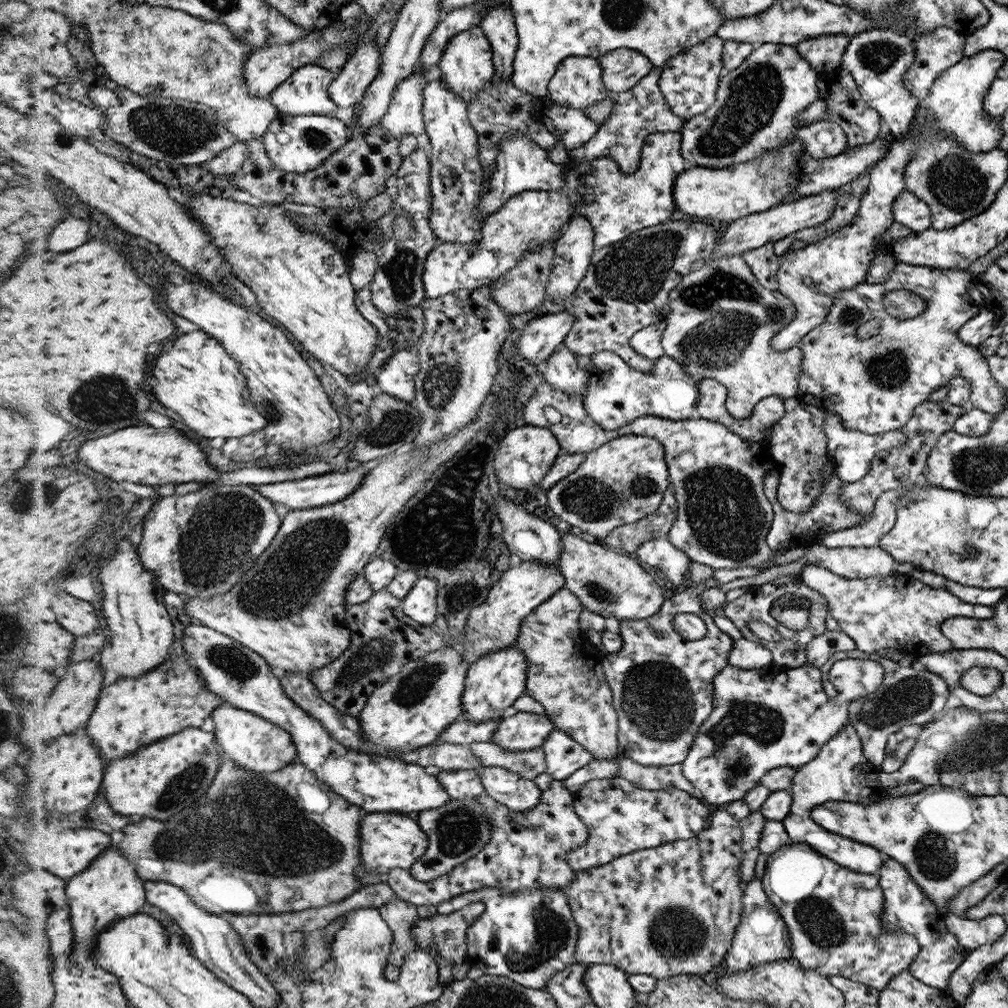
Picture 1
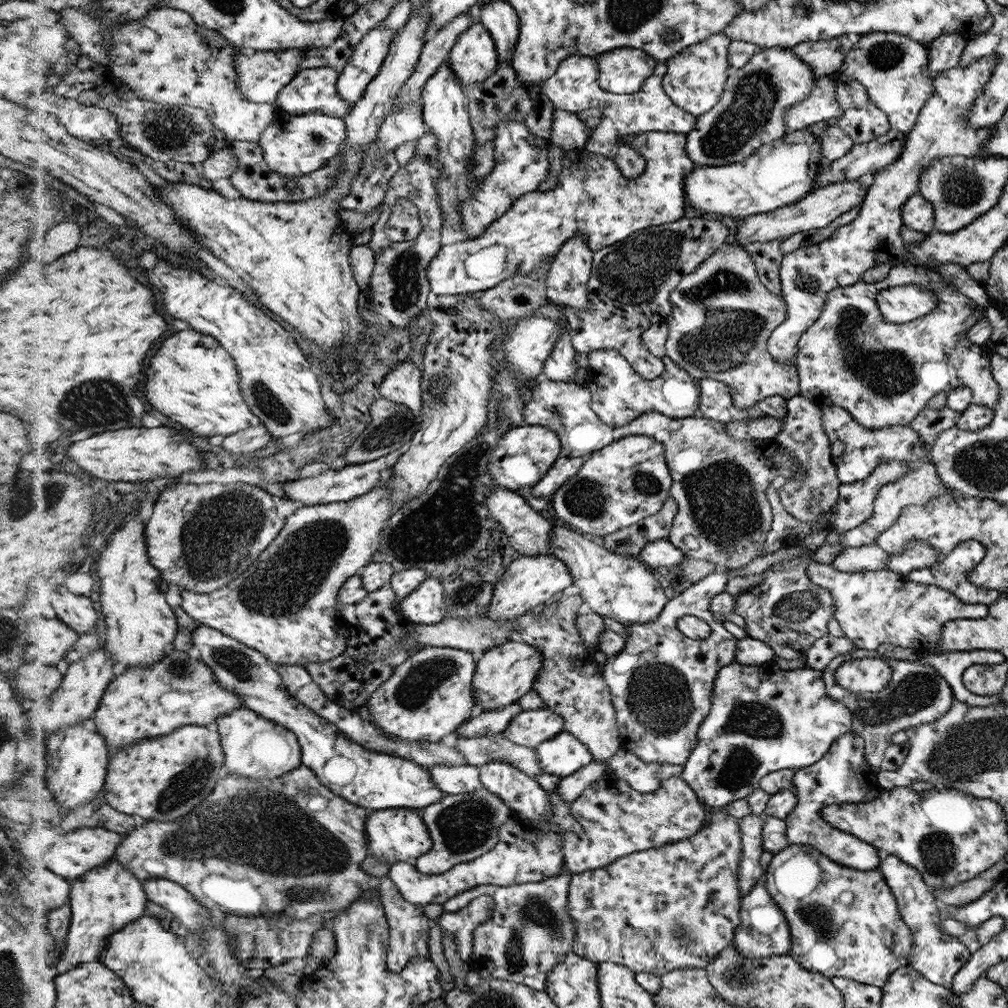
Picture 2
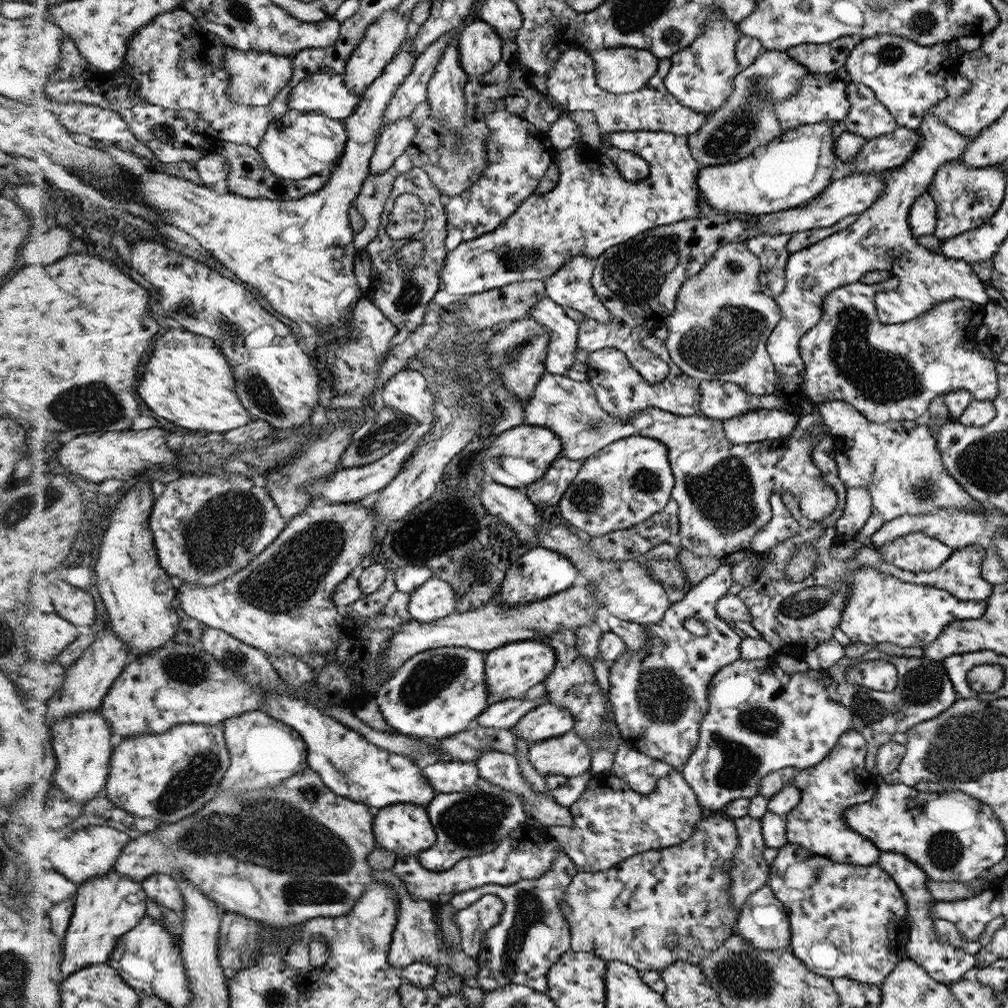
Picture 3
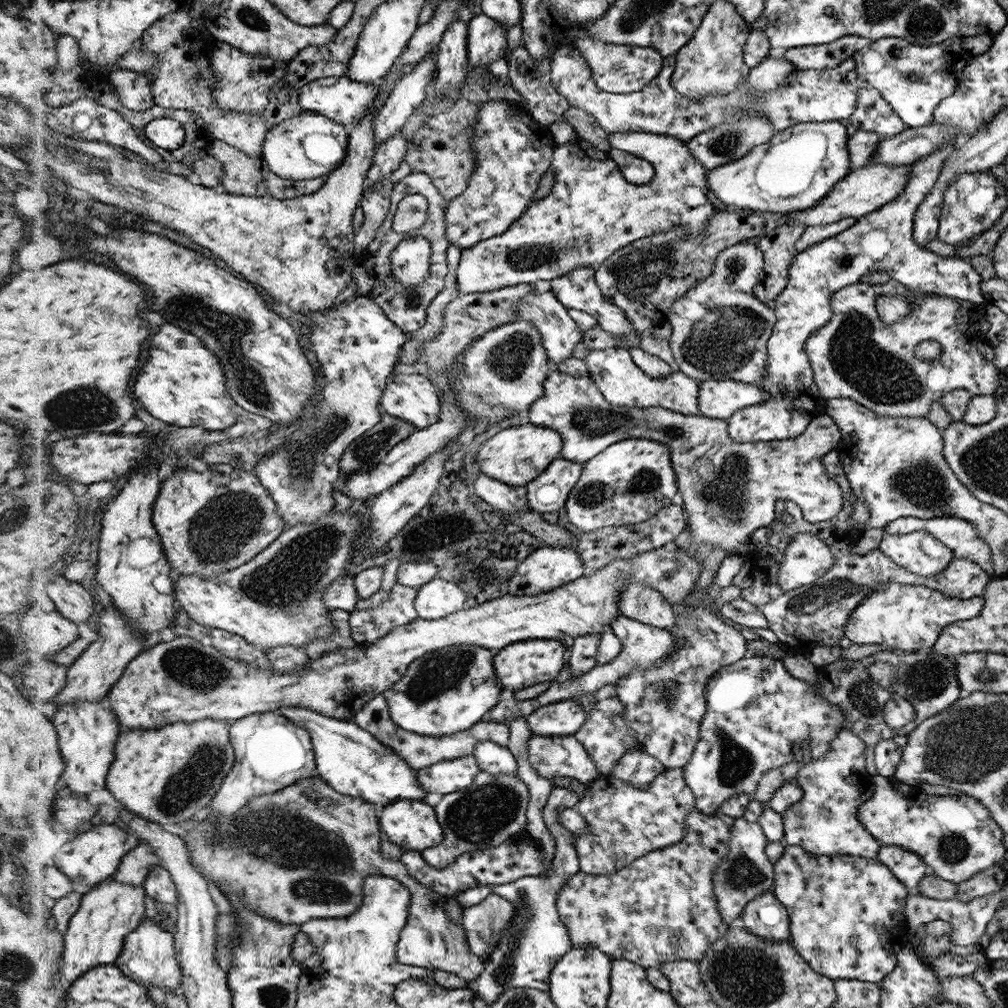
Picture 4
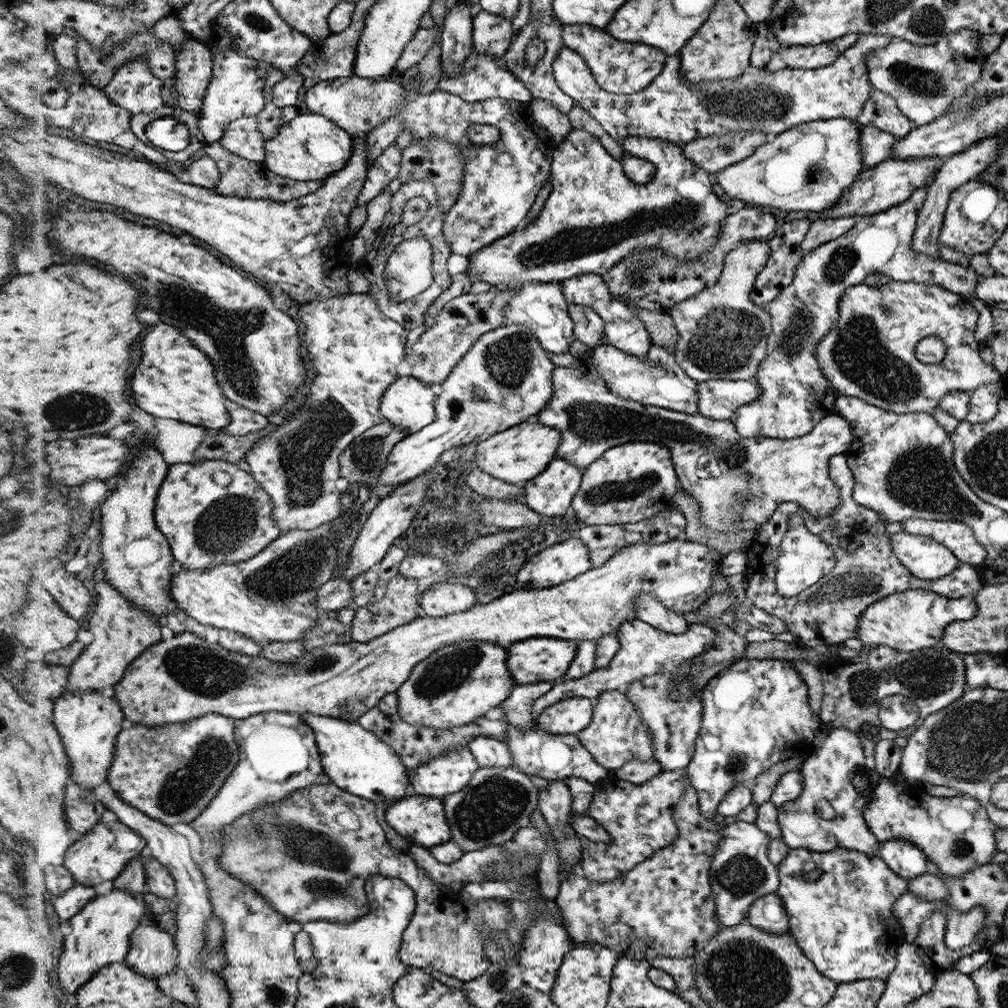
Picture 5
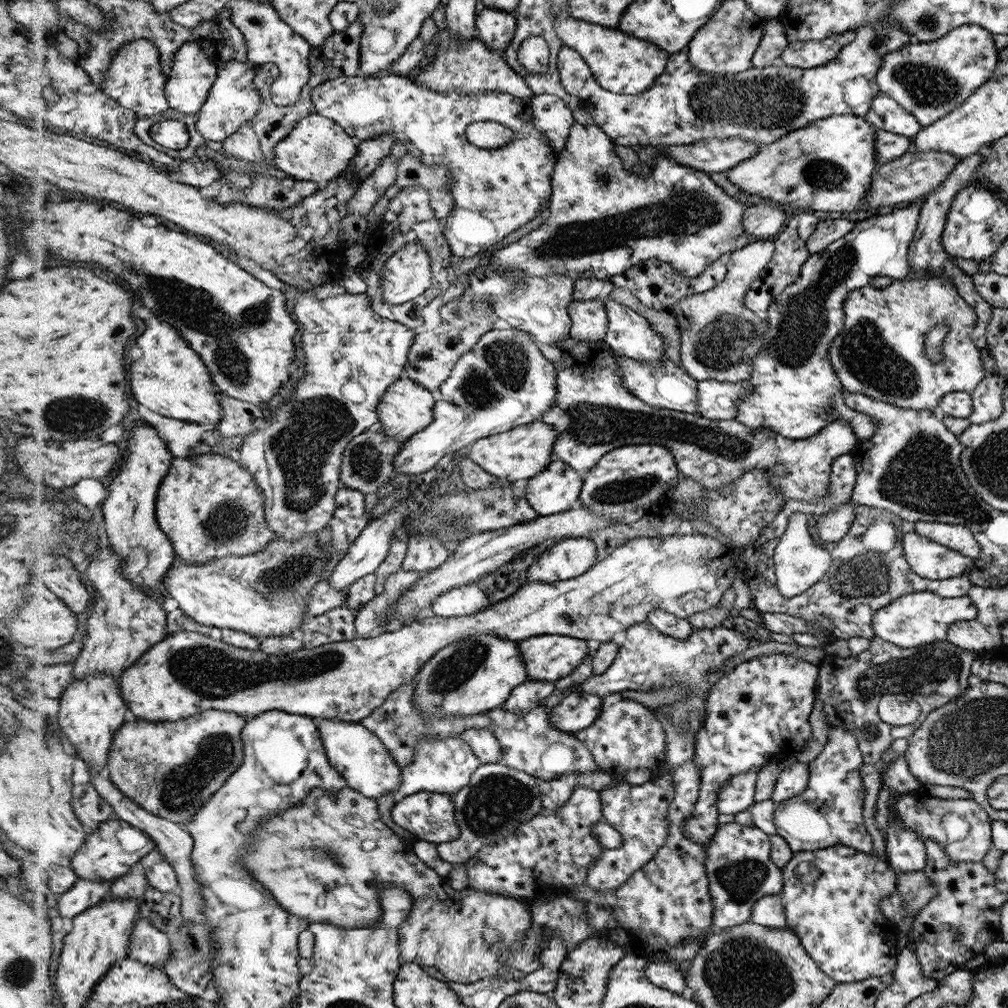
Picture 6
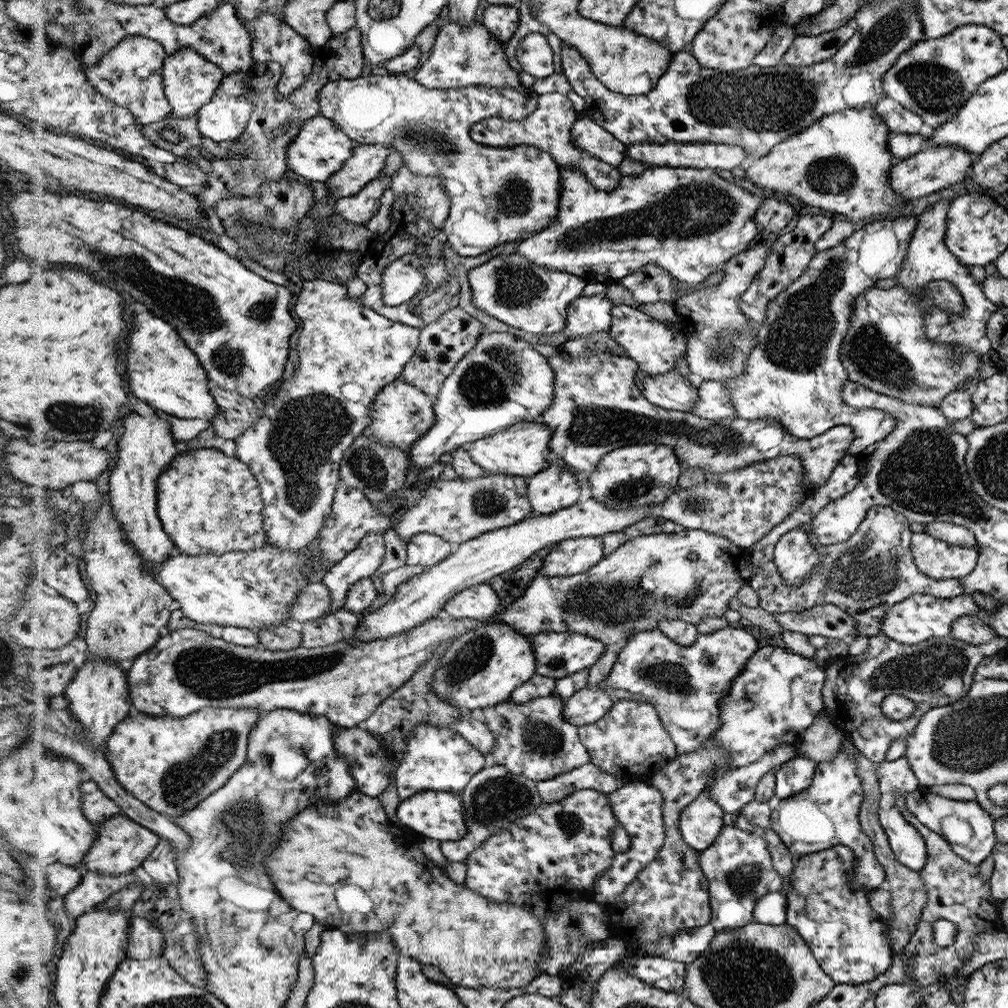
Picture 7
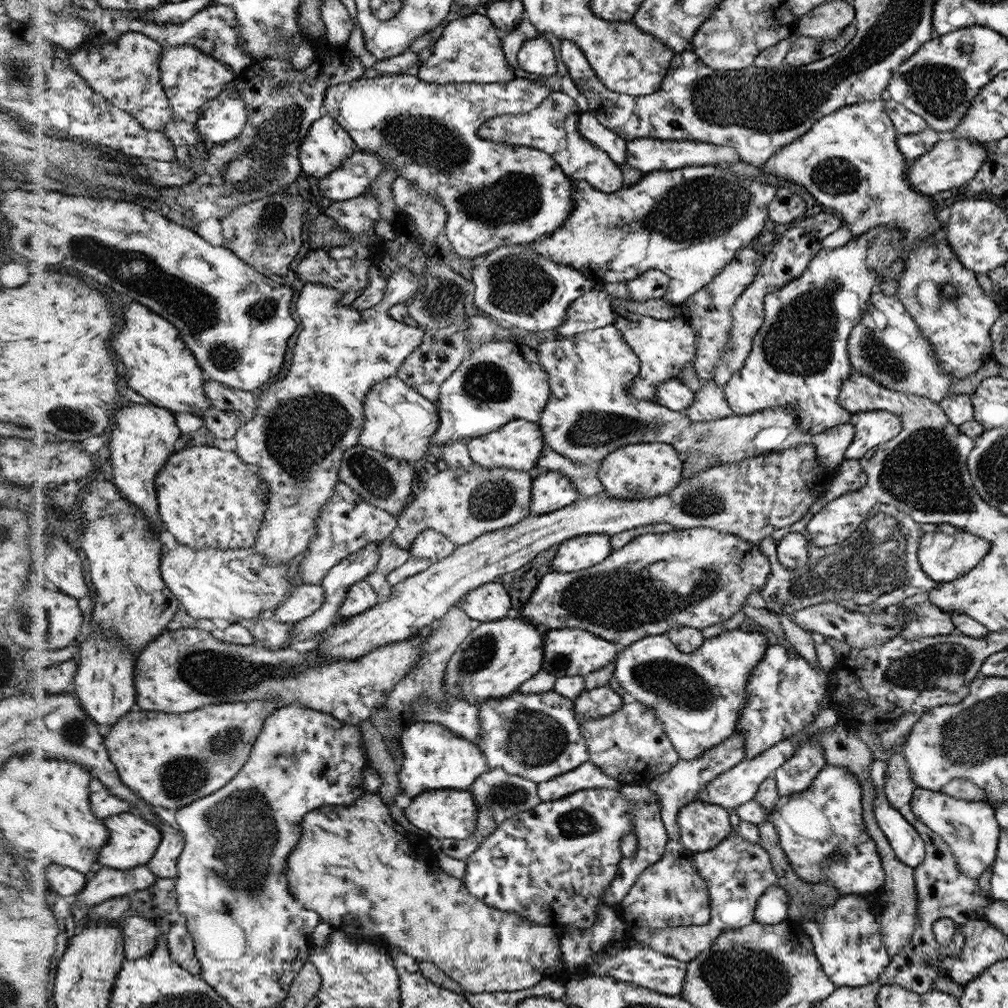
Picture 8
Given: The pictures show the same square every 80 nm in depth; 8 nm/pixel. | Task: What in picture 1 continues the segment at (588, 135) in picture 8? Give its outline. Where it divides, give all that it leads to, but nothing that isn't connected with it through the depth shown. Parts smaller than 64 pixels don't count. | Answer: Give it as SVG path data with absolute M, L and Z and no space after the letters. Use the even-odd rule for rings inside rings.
M664 131L652 133L645 138L641 150L640 164L631 173L621 171L618 164L610 158L602 157L576 162L568 157L565 162L567 174L565 186L558 192L527 190L510 197L498 212L486 217L480 232L480 239L472 244L458 244L445 242L438 244L426 258L424 282L426 298L440 298L458 292L458 290L476 290L488 286L506 276L510 270L517 266L517 262L524 260L524 254L536 252L548 241L558 240L569 220L579 214L585 216L592 225L594 244L596 249L613 245L634 232L662 224L669 220L676 210L673 201L673 186L678 176L690 168L685 157L681 154L682 135L678 131Z

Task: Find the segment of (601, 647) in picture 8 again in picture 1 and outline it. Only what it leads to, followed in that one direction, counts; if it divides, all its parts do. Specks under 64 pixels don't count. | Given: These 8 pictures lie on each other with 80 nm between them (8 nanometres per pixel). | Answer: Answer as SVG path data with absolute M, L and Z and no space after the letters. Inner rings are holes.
M516 644L504 650L491 651L487 656L479 657L476 662L471 663L465 680L462 718L469 722L488 722L511 712L514 701L525 692L528 664L524 653Z

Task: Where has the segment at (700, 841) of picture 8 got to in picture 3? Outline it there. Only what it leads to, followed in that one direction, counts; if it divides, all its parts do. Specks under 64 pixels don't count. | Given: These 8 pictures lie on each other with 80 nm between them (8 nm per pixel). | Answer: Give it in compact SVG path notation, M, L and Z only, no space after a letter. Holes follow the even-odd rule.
M776 657L763 658L762 660L742 660L732 662L728 666L722 668L722 674L718 674L718 678L712 677L708 689L709 709L702 719L699 730L699 742L696 745L694 752L692 752L690 759L686 765L679 770L684 776L685 781L689 783L697 794L698 806L704 810L706 814L720 814L730 802L736 801L740 798L748 798L749 800L760 793L761 781L769 773L777 772L781 769L795 767L797 770L806 769L818 765L821 761L825 761L829 757L829 753L833 751L833 747L837 746L842 735L848 733L853 728L853 713L842 703L836 702L830 698L830 694L823 681L823 674L818 670L817 672L795 672L790 673L782 670L776 661Z

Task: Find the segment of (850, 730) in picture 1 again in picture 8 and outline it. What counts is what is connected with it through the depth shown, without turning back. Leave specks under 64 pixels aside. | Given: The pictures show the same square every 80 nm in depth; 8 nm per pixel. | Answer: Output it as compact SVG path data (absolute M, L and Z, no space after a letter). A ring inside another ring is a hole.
M828 765L818 774L817 779L808 789L781 797L770 820L780 835L781 849L789 857L794 873L806 883L832 884L840 892L861 895L872 890L881 889L885 884L885 870L881 862L876 841L868 833L864 821L864 791L856 776L842 767ZM834 853L844 853L845 858L840 862L833 860Z

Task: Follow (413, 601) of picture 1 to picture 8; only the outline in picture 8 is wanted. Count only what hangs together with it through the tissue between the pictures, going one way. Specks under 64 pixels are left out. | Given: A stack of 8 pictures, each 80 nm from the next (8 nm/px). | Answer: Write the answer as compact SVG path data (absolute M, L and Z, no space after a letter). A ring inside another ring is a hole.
M496 580L474 589L456 605L482 623L500 620L513 612L512 594Z

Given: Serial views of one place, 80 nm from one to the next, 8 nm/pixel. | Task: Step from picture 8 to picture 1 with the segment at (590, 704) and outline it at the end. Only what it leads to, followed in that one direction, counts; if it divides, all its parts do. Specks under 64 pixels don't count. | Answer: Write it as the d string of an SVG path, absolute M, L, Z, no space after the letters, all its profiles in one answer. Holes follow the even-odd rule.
M511 711L501 717L491 740L506 751L530 751L542 747L554 730L546 714Z

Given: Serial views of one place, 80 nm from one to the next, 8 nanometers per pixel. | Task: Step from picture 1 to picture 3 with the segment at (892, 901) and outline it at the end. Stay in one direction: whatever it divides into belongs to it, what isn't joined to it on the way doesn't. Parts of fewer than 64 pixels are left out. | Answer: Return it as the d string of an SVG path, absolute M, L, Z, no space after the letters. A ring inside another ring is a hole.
M881 851L880 860L877 864L901 887L902 896L908 906L910 932L907 956L918 963L932 978L946 985L953 984L969 976L970 970L973 970L977 965L975 955L950 943L941 943L936 938L932 924L934 919L931 917L931 908L935 904L935 898L928 889L926 872L922 871L922 868L918 867L916 862L912 862L905 855L897 852Z

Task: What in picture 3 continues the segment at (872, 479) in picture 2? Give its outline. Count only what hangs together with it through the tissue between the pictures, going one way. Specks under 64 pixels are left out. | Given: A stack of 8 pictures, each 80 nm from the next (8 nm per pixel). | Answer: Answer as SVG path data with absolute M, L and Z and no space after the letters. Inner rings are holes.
M847 487L844 508L836 521L838 535L850 537L860 531L872 513L871 508L871 494L866 487Z

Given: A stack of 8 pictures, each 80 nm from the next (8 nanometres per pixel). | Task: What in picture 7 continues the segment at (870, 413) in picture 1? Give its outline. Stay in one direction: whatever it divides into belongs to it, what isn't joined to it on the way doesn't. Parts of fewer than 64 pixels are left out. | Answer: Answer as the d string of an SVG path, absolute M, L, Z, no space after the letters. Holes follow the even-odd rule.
M947 280L930 282L924 286L924 296L916 298L910 290L900 285L882 290L882 286L873 286L866 290L862 296L853 300L853 317L850 322L849 332L841 344L840 357L845 369L849 373L849 381L860 384L866 389L888 397L912 403L914 405L940 406L951 393L957 391L958 386L969 386L970 382L979 382L982 374L986 374L986 362L982 362L982 355L977 355L964 345L950 346L946 342L928 342L924 330L924 316L922 311L925 306L937 306L958 315L965 310L965 299L958 290Z

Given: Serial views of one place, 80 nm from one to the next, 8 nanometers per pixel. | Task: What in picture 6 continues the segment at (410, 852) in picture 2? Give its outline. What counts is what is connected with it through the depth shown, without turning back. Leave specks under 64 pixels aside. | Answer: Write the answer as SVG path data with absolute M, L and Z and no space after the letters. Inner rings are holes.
M430 792L416 793L399 797L392 808L392 820L412 833L417 840L433 842L436 845L454 841L461 834L460 825L456 821L457 808L454 808L453 796Z

